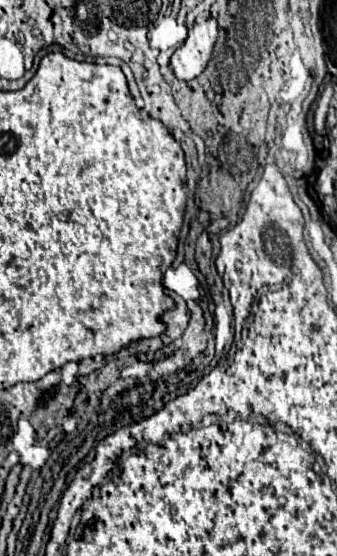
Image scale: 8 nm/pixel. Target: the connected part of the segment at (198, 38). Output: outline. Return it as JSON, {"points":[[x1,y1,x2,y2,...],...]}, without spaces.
{"points":[[207,20,203,24,195,24,189,30,187,40,181,48,177,48,171,56,171,68,179,80,193,80,197,78,207,62,211,60,213,46,217,40,217,22]]}

